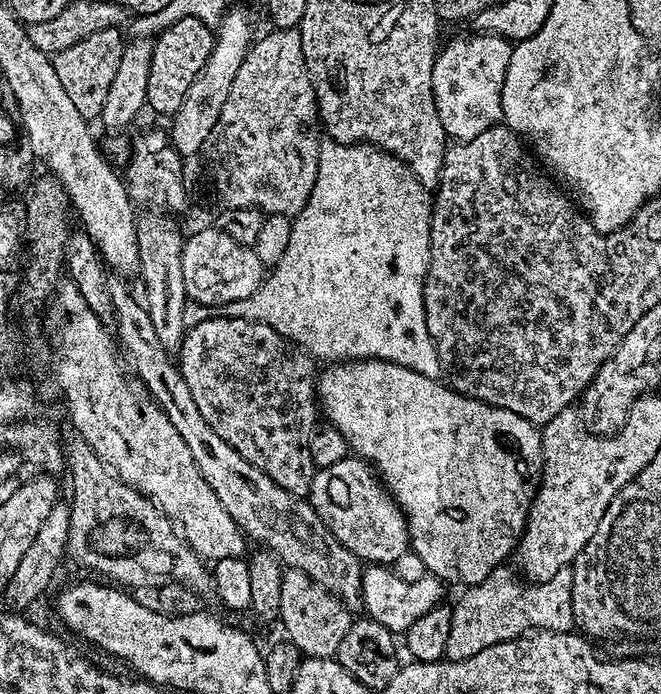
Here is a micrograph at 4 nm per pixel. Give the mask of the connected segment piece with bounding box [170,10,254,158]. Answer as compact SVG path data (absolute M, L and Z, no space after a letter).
M229 11L215 29L210 58L206 66L202 66L194 86L190 86L182 106L175 114L176 129L170 132L170 140L181 157L188 158L195 152L197 155L208 143L210 134L218 122L218 114L222 114L222 106L226 106L226 98L230 98L234 74L238 74L238 66L242 66L249 48L254 43L251 18L244 12L236 11Z

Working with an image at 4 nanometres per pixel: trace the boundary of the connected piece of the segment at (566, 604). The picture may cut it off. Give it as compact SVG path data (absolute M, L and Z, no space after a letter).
M501 566L494 569L487 580L465 587L461 591L464 593L461 594L460 601L451 605L450 639L446 642L446 657L449 661L468 659L488 646L531 633L535 629L552 629L563 634L573 631L571 567L562 569L554 578L541 584L525 582L515 571L513 572L508 566Z

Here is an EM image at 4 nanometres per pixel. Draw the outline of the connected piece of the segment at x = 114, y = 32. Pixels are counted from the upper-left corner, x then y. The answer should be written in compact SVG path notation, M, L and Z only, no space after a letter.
M118 28L98 30L98 34L90 34L90 38L74 42L70 50L62 50L52 56L52 65L58 74L58 82L62 82L62 90L66 90L78 114L82 114L82 118L89 122L99 117L106 94L110 91L110 82L114 82L114 74L118 71L118 62L122 62L126 40L120 35L122 32Z

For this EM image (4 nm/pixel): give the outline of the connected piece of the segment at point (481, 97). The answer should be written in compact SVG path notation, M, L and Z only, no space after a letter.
M495 34L472 35L476 36L460 36L445 48L443 45L431 61L430 91L438 106L438 118L442 118L444 135L456 142L478 138L478 134L494 128L504 118L502 86L510 66L513 41Z

